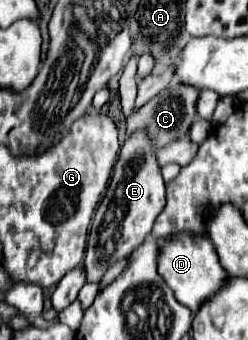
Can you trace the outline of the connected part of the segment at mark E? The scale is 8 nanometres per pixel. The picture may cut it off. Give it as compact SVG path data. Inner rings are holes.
M136 132L124 140L118 162L106 196L96 208L96 214L90 224L88 244L84 254L84 272L86 282L100 282L104 272L116 262L128 258L134 248L138 248L148 232L152 230L154 218L162 212L164 206L164 180L154 158L154 148L144 132Z

